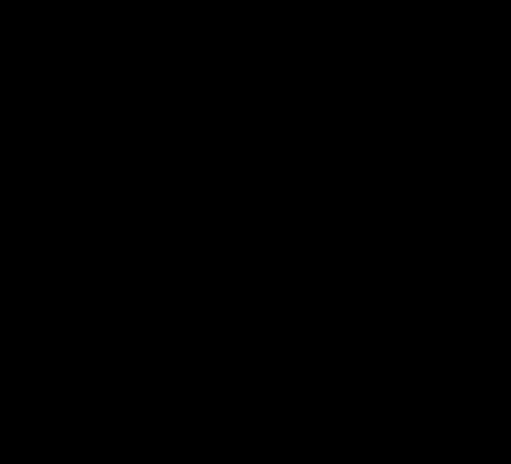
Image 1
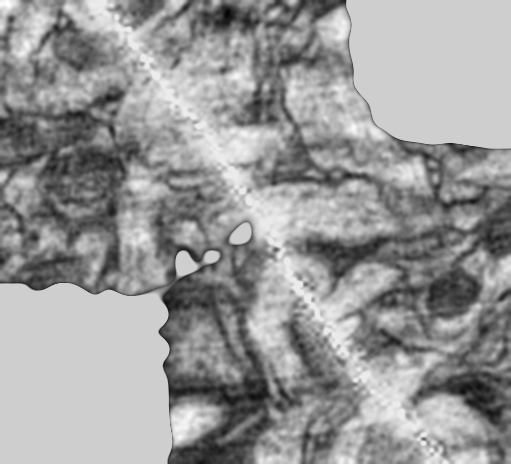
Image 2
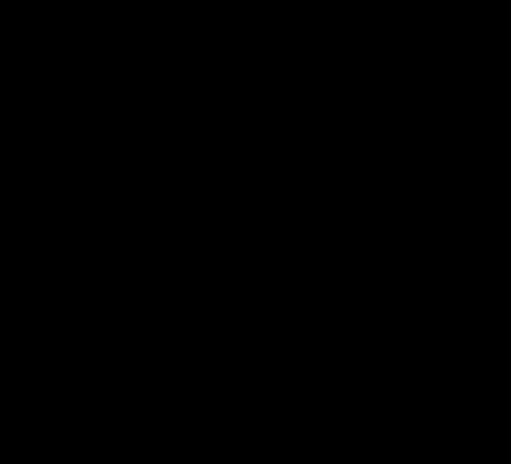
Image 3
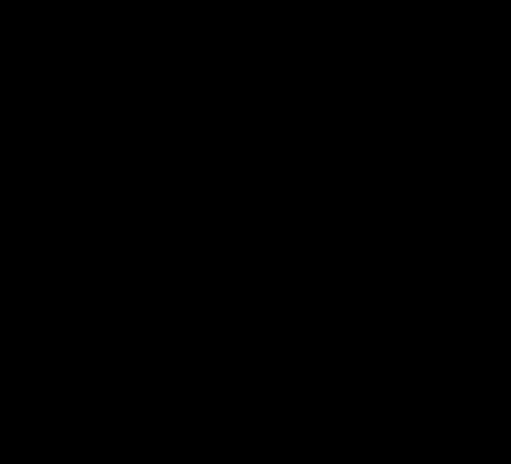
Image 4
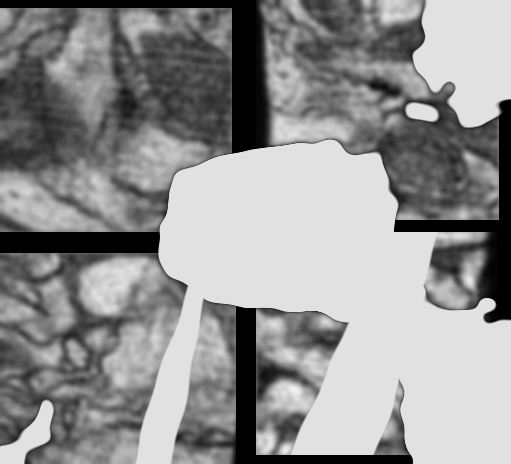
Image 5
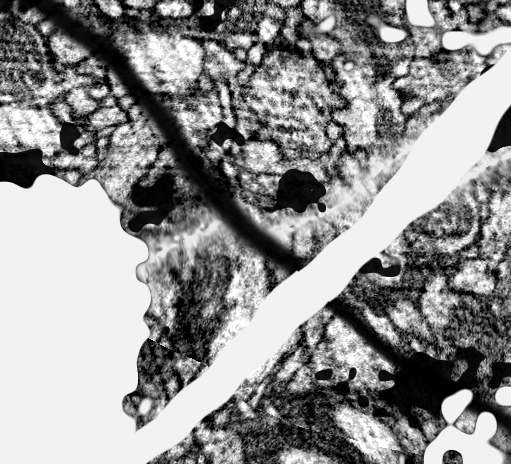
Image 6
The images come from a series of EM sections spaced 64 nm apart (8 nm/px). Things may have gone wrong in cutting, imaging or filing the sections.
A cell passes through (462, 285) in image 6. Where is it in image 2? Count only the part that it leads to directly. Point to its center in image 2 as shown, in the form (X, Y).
(40, 237)

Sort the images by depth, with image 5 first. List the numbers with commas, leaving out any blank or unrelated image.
5, 2, 6

